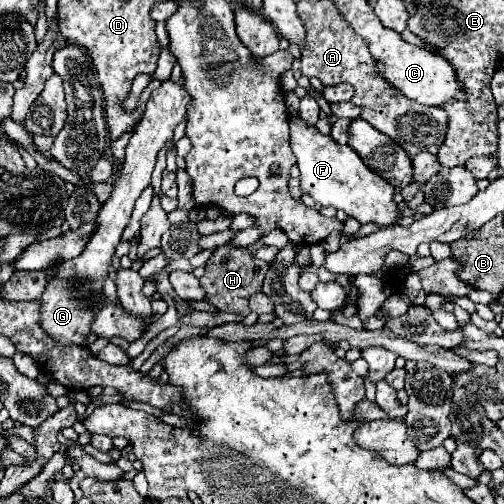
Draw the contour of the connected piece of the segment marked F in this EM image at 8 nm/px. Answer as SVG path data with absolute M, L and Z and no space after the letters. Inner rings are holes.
M291 117L289 125L291 147L297 157L297 167L301 171L301 191L311 193L317 205L331 205L335 209L343 209L361 225L375 223L379 227L387 227L401 219L399 207L393 201L395 189L391 187L391 183L381 179L377 173L369 171L349 145L335 143L329 135L321 135L315 127L303 123L303 119L299 117Z

